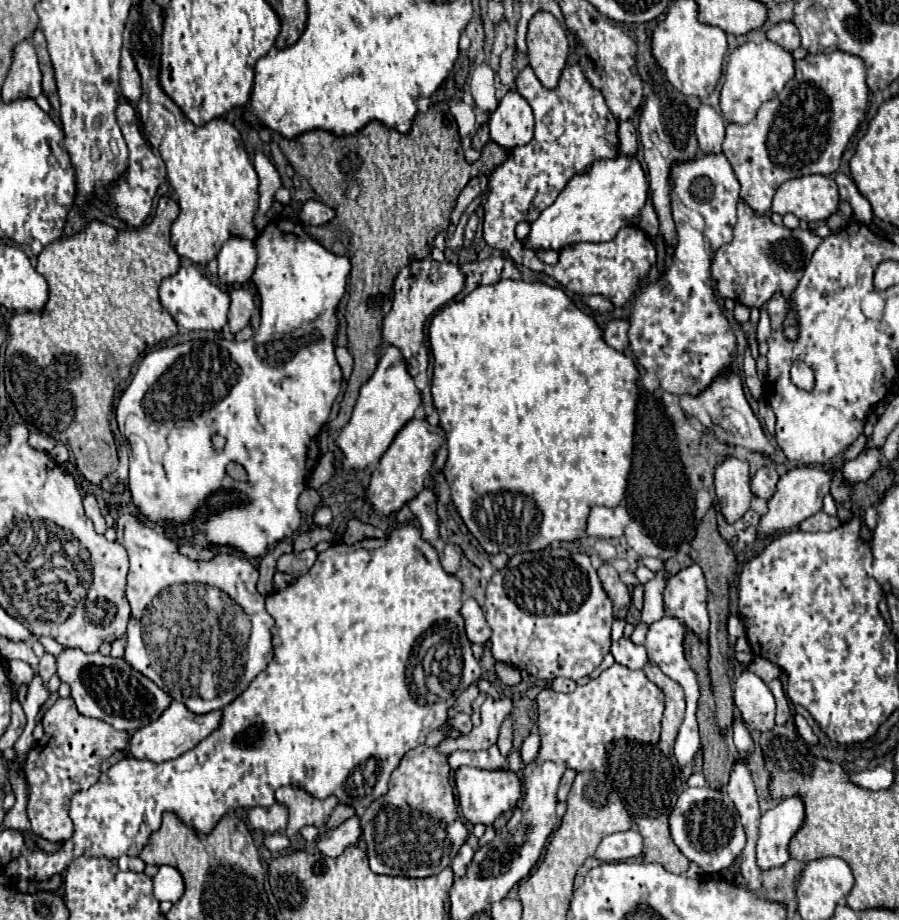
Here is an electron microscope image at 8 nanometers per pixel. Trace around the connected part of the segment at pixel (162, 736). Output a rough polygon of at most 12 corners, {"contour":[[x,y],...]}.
{"contour":[[174,700],[134,732],[138,760],[174,760],[220,726],[222,710],[198,716]]}

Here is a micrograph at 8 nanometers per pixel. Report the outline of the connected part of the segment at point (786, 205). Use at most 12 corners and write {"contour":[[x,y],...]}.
{"contour":[[830,176],[784,182],[772,212],[826,220],[840,204]]}

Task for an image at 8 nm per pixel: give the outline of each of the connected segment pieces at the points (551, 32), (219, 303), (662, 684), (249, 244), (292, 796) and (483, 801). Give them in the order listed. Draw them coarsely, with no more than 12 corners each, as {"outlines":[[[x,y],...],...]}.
{"outlines":[[[550,12],[528,24],[528,64],[546,88],[566,66],[568,36]],[[196,264],[160,284],[160,302],[186,330],[222,330],[230,306]],[[654,662],[644,674],[666,696],[658,746],[670,756],[684,720],[684,690]],[[230,238],[218,254],[224,288],[246,286],[254,240]],[[280,786],[276,800],[290,810],[288,836],[306,824],[322,828],[338,804],[300,786]],[[456,770],[470,824],[490,826],[522,798],[514,772]]]}

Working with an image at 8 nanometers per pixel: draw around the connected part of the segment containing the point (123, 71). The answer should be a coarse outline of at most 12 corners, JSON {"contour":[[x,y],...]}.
{"contour":[[130,46],[122,48],[120,90],[130,104],[140,100],[140,74]]}

